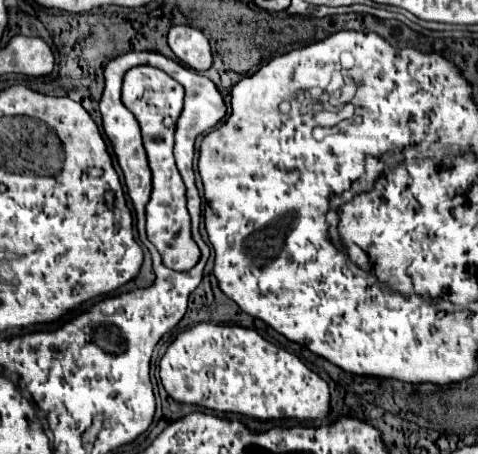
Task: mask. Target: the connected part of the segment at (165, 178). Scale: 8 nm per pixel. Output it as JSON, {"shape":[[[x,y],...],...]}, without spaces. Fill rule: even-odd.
{"shape":[[[149,65],[131,67],[123,79],[121,91],[125,107],[137,117],[143,133],[143,145],[153,171],[153,193],[147,203],[147,239],[157,247],[165,267],[189,271],[197,265],[201,251],[191,237],[191,219],[185,207],[185,185],[173,159],[175,123],[183,109],[183,87],[165,71]]]}

